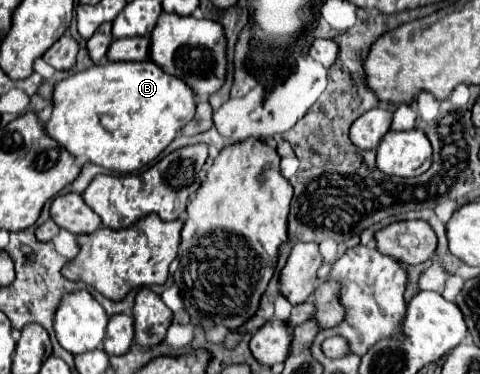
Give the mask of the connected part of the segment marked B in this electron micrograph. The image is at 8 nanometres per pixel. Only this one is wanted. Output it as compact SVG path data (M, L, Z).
M152 60L144 62L108 62L106 66L92 66L78 72L54 88L54 110L46 122L46 132L58 140L78 162L94 162L112 172L130 174L148 166L160 152L176 138L176 134L194 118L196 94L184 80L168 76Z

